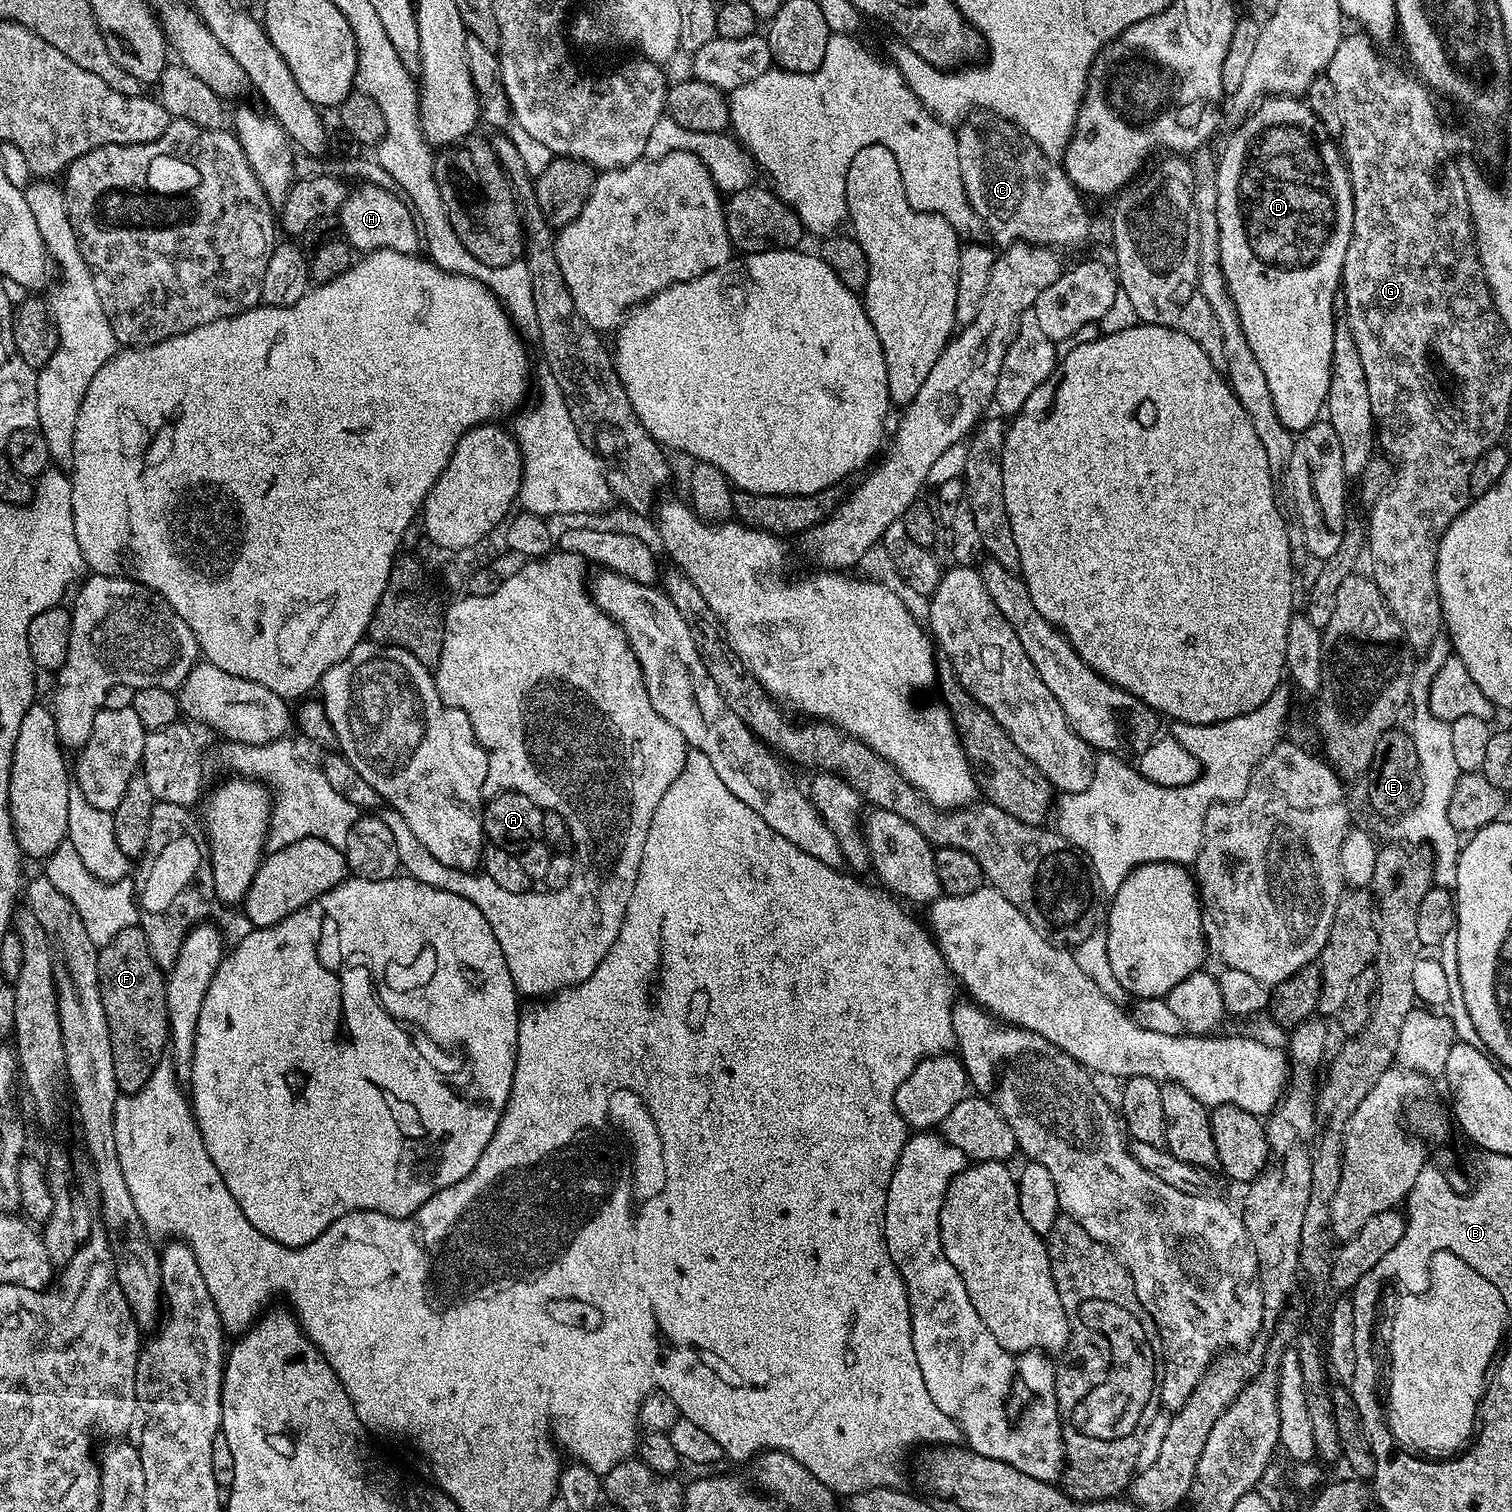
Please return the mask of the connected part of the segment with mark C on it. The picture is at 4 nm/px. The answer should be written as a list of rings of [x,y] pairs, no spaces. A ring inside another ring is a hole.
[[[973,110],[960,121],[955,129],[956,141],[958,142],[958,166],[962,169],[962,186],[966,186],[966,194],[970,198],[970,206],[980,217],[984,219],[985,229],[1000,243],[1000,246],[1009,244],[1034,244],[1053,250],[1060,248],[1072,248],[1075,244],[1080,244],[1088,236],[1088,212],[1084,209],[1081,193],[1068,181],[1068,175],[1064,173],[1063,167],[1053,157],[1046,156],[1042,149],[1036,147],[1019,128],[1015,128],[1009,120],[1003,120],[1002,117],[996,116],[993,112],[983,110]]]

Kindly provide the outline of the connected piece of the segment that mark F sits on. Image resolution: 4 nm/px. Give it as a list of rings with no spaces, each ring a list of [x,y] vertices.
[[[139,926],[114,934],[114,938],[110,938],[110,942],[106,942],[99,949],[96,961],[102,994],[102,1010],[106,1010],[106,1022],[110,1026],[110,1050],[114,1058],[116,1086],[124,1094],[137,1092],[142,1090],[142,1086],[146,1086],[146,1082],[150,1082],[150,1074],[154,1074],[154,1070],[165,1059],[166,1049],[170,1044],[166,976],[154,962],[146,934]]]

